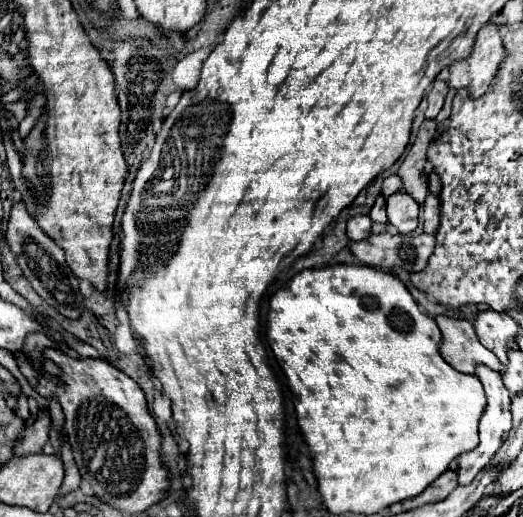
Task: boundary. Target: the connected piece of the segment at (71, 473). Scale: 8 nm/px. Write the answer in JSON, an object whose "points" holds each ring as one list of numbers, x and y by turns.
{"points":[[62,433,62,463,64,463,64,483,60,487,60,495,68,495,70,491,76,491,82,477,78,473,78,467,72,459,72,451,70,451,70,445]]}

